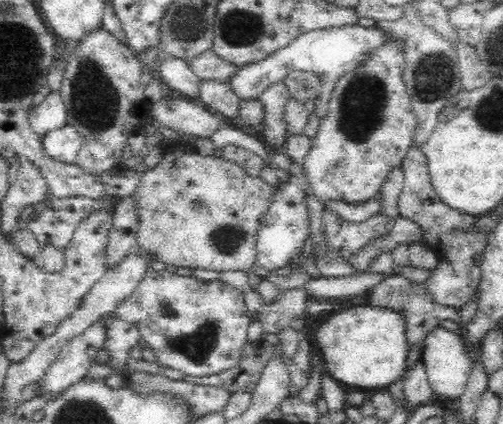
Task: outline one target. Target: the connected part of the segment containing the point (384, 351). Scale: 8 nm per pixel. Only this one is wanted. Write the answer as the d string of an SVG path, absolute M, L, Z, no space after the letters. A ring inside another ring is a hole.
M368 303L351 306L338 311L317 329L326 368L334 378L360 389L387 389L402 379L410 346L408 317L402 308Z

